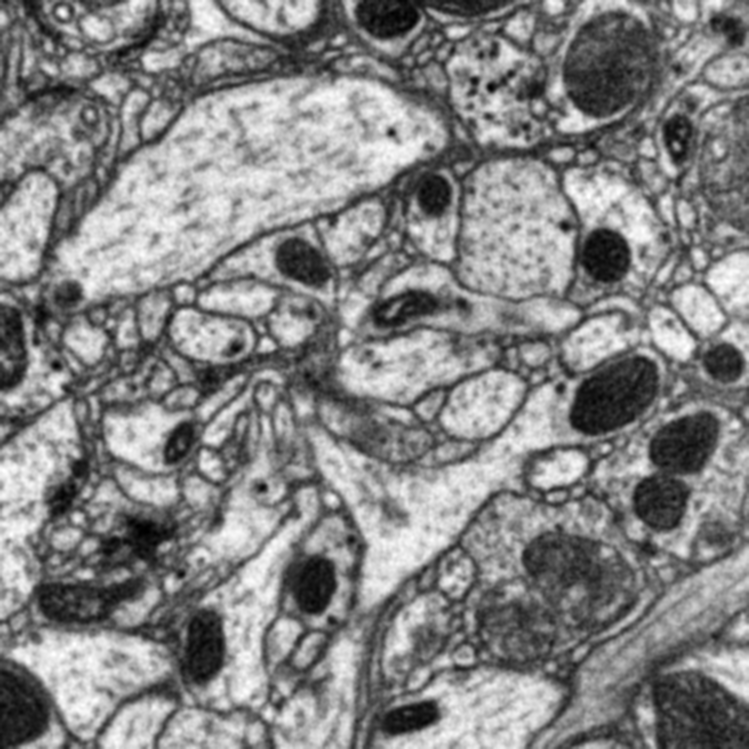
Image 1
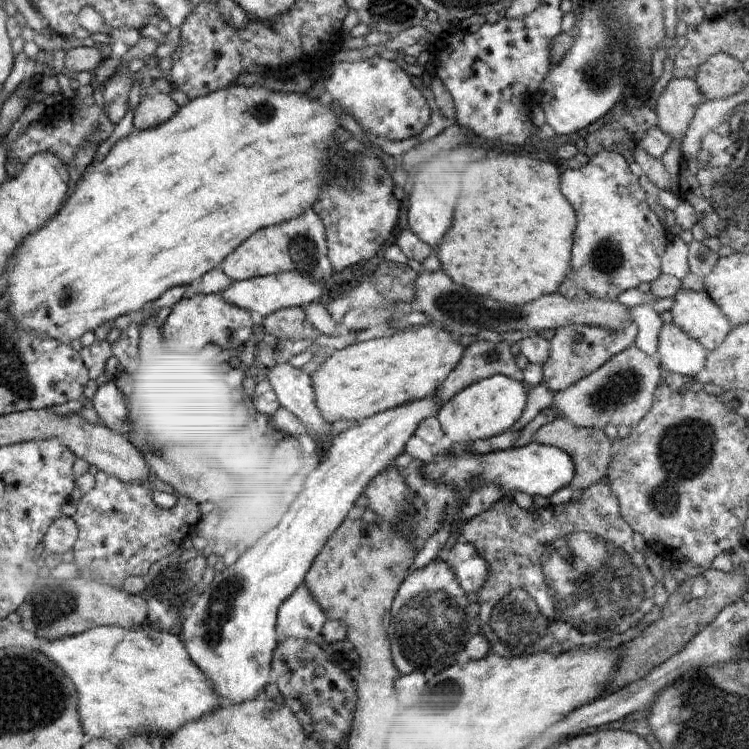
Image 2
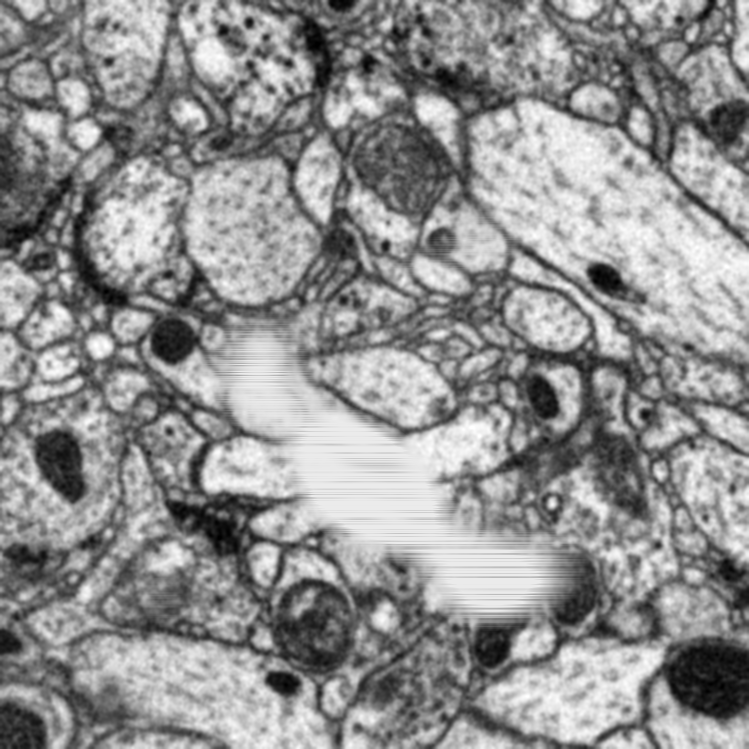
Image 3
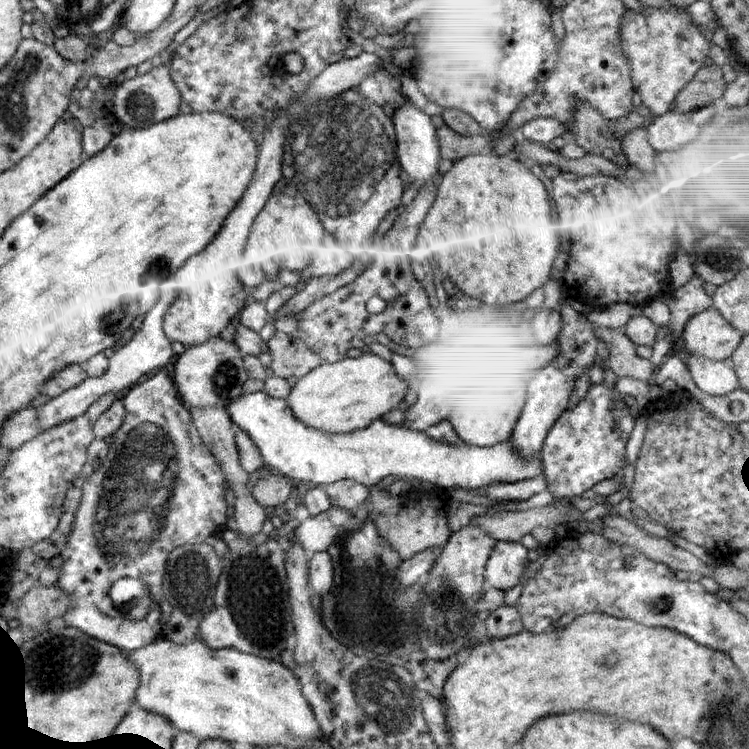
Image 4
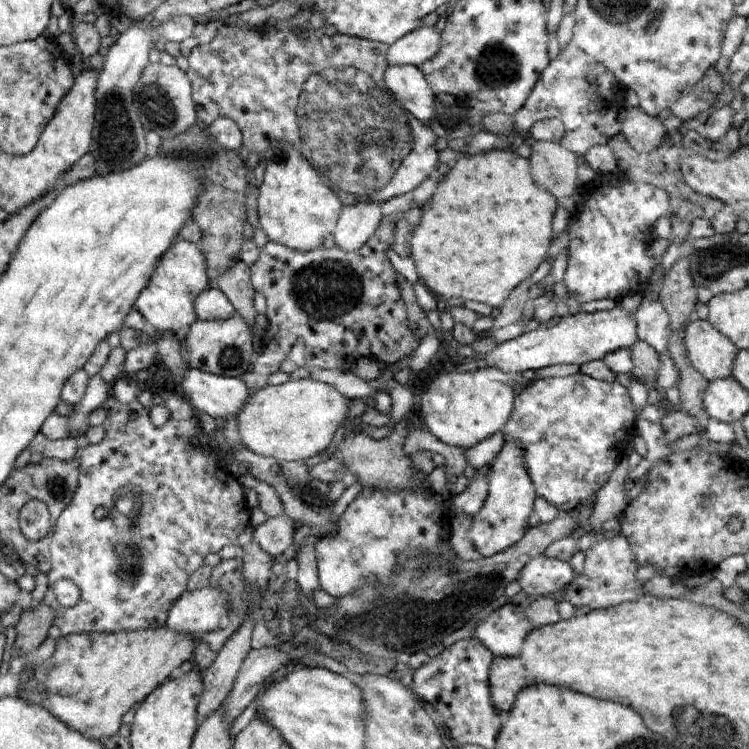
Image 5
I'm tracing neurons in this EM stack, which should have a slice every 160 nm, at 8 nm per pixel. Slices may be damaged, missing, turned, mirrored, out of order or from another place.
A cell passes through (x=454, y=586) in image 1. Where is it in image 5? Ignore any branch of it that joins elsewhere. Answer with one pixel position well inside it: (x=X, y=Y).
(x=542, y=577)

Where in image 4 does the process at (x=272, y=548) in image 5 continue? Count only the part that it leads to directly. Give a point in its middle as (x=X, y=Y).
(x=317, y=533)

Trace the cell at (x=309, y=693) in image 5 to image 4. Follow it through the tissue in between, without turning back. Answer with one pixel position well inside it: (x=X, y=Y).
(x=225, y=694)

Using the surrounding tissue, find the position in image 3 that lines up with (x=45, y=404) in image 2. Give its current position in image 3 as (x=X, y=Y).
(x=703, y=404)

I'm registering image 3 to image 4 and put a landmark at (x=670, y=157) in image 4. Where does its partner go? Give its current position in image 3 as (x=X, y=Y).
(x=71, y=155)

